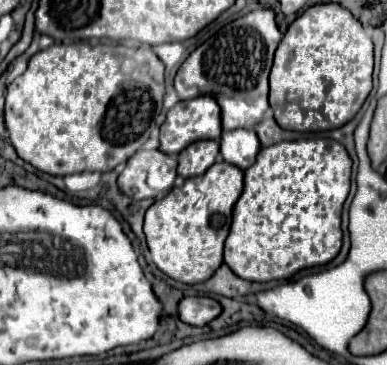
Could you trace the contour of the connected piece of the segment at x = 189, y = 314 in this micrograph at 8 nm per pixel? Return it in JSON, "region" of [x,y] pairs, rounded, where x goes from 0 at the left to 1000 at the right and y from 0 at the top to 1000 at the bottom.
{"region":[[[486,811],[486,816],[470,816],[460,833],[465,877],[491,893],[527,893],[543,877],[553,877],[568,855],[574,855],[568,833],[527,811]]]}

